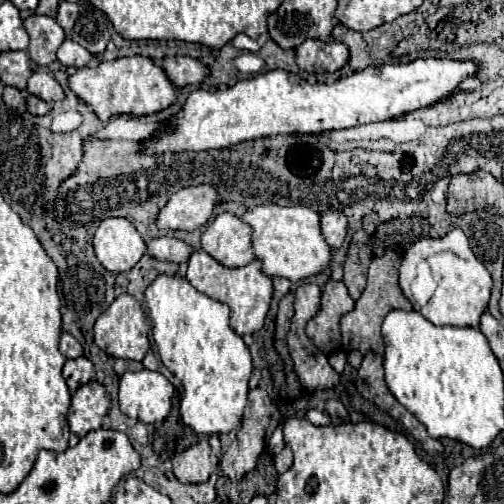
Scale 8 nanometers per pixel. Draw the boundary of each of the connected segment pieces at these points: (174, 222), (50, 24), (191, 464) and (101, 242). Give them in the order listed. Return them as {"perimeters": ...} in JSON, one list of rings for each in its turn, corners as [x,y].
{"perimeters":[[[[210,184],[182,188],[160,208],[154,222],[162,230],[196,230],[208,222],[218,194]]],[[[40,14],[28,16],[24,20],[24,26],[30,36],[30,48],[28,48],[30,58],[40,66],[52,64],[56,60],[56,50],[66,38],[62,26],[54,18]]],[[[213,434],[204,442],[198,442],[172,458],[174,476],[184,484],[206,482],[218,468],[221,455],[219,435]]],[[[106,218],[94,234],[94,250],[102,266],[118,274],[142,258],[146,244],[128,218]]]]}

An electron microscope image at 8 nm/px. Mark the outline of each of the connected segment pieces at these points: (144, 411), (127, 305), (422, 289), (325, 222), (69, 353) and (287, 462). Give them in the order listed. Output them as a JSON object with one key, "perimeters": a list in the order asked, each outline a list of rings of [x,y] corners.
{"perimeters":[[[[152,370],[126,372],[120,378],[120,410],[140,422],[162,422],[172,410],[174,386]]],[[[122,294],[118,296],[118,300],[114,300],[114,304],[110,304],[110,308],[96,320],[94,324],[94,342],[100,350],[104,350],[108,356],[112,358],[126,358],[126,360],[142,360],[144,354],[150,348],[150,340],[148,340],[148,322],[146,322],[146,314],[142,312],[142,306],[138,304],[138,300],[134,300],[134,296],[130,294]]],[[[450,230],[442,238],[422,238],[406,252],[400,268],[400,288],[414,310],[436,326],[478,328],[480,316],[488,308],[492,278],[470,250],[462,230]]],[[[324,212],[322,214],[322,234],[332,248],[340,248],[346,238],[348,218],[342,212]]],[[[62,332],[60,352],[62,352],[66,358],[78,358],[78,356],[82,356],[82,346],[80,346],[80,342],[78,342],[72,334]]],[[[286,444],[284,446],[284,450],[276,456],[276,460],[274,460],[274,464],[276,464],[276,470],[282,474],[282,472],[286,472],[290,466],[292,466],[292,450],[290,450],[290,446]]]]}

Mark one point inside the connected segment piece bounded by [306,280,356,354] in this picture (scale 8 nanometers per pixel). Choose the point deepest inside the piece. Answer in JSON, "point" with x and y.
{"point":[324,330]}

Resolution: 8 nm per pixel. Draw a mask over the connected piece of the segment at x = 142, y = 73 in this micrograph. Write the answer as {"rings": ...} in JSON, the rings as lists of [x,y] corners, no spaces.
{"rings":[[[146,56],[118,58],[94,66],[78,68],[74,70],[74,74],[68,76],[68,86],[78,98],[82,98],[94,110],[94,114],[102,122],[106,122],[116,114],[142,116],[142,114],[160,112],[176,102],[176,90],[170,84],[168,76],[162,72],[162,66],[154,64]]]}

